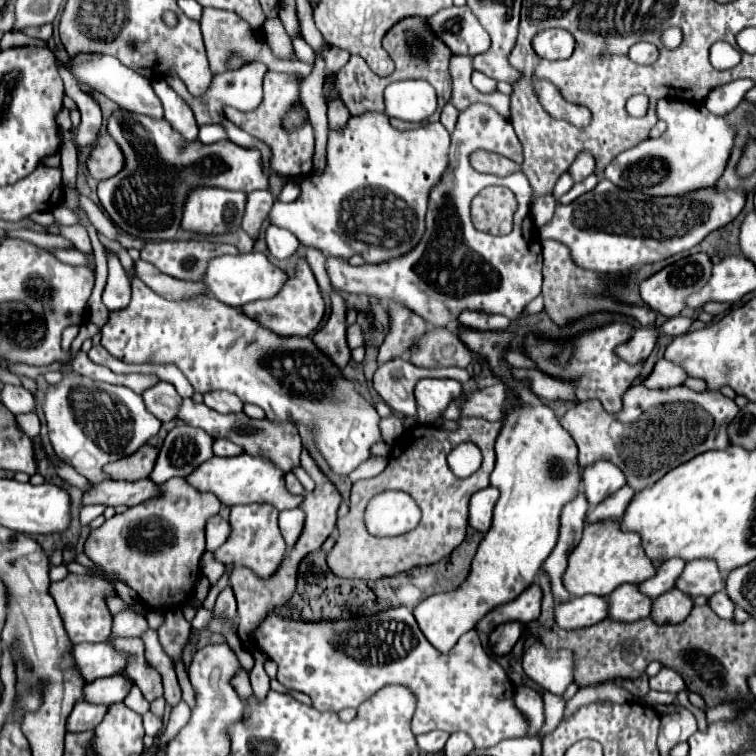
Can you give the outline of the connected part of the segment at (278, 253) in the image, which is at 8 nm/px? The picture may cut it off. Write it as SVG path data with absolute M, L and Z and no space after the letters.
M271 225L267 227L265 237L267 237L267 249L269 249L269 253L275 259L279 259L279 261L289 259L291 255L295 255L297 249L299 249L299 245L301 245L295 239L295 235L291 235L291 231L283 231L283 229L271 227Z

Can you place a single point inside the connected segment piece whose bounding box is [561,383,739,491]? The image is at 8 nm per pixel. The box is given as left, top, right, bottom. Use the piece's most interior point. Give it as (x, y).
(657, 430)

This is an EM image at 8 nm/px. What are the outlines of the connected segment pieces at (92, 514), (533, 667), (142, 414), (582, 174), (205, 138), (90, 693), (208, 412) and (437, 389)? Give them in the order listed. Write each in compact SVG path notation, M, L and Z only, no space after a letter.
M85 505L81 509L81 523L91 523L95 517L103 515L105 511L105 505Z
M535 643L523 653L523 671L545 691L561 695L573 683L575 655L567 649L547 649Z
M73 371L65 373L57 385L47 387L41 407L53 451L91 483L105 481L103 467L107 463L135 453L161 427L161 421L147 411L141 395L127 387L93 381Z
M581 151L581 153L575 157L573 165L569 167L569 173L573 175L575 181L583 181L583 179L589 177L593 171L595 171L595 157L593 157L589 151Z
M201 125L201 129L199 129L201 143L217 143L221 139L227 139L227 133L221 125Z
M111 675L111 677L95 679L93 683L85 685L85 701L101 703L101 705L121 703L133 685L135 681L129 675Z
M183 399L181 409L177 413L177 419L181 419L185 425L193 425L199 427L203 431L207 431L211 437L225 437L225 439L233 439L233 443L241 445L245 453L249 455L265 455L269 457L273 463L277 463L285 473L299 463L299 433L297 427L293 423L283 423L283 425L275 425L269 423L267 419L249 419L245 413L217 413L213 409L209 409L205 403L195 403L193 399Z
M421 379L415 385L417 421L437 423L445 413L451 399L463 393L461 383L455 379Z

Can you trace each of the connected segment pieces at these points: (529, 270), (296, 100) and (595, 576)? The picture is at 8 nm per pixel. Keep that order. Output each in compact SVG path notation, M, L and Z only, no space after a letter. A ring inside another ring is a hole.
M481 103L461 111L451 133L451 145L447 153L449 165L429 193L427 227L421 241L403 257L377 265L353 267L339 257L327 257L327 273L333 287L367 297L375 295L383 301L397 301L435 327L453 325L459 313L465 309L481 311L485 315L505 315L507 319L521 319L527 303L531 303L541 293L543 281L541 257L531 247L539 245L529 207L533 189L521 171L507 177L477 173L469 165L469 153L477 149L497 151L515 163L523 163L521 143L509 121L505 121L489 105ZM493 183L509 187L517 195L519 203L513 219L513 231L503 237L477 231L469 215L473 197Z
M267 73L263 79L263 101L257 109L253 111L239 111L233 107L225 107L225 117L231 119L237 127L259 139L271 149L271 159L269 167L271 171L285 175L289 179L297 179L303 175L313 173L313 153L315 153L315 131L309 119L305 119L295 131L283 131L283 115L291 111L291 107L301 107L301 97L299 97L299 87L301 87L303 77L297 73Z
M597 521L585 527L581 543L569 555L569 567L563 575L563 583L577 597L587 593L607 597L623 583L643 583L645 579L651 579L655 571L653 559L647 559L647 553L643 553L639 533L621 531L619 521Z

